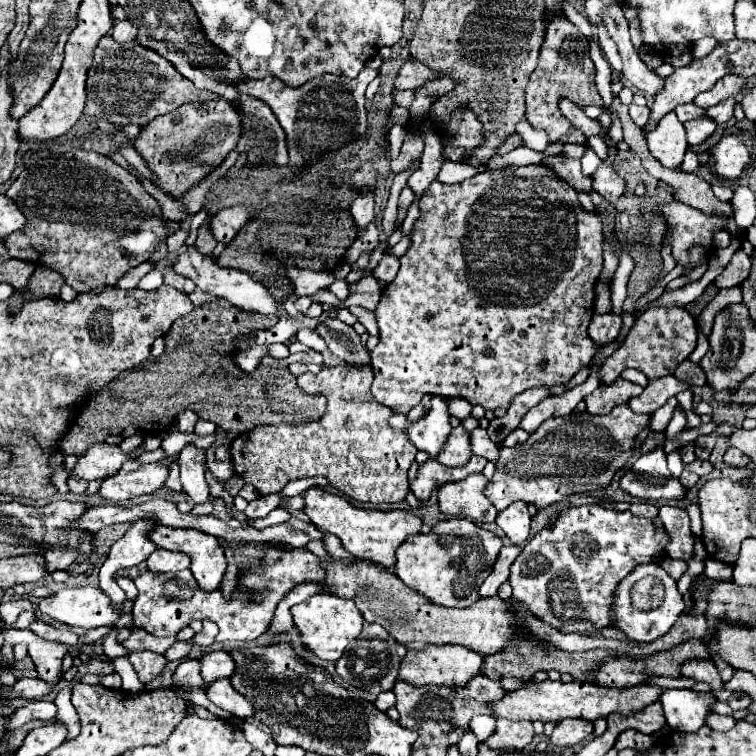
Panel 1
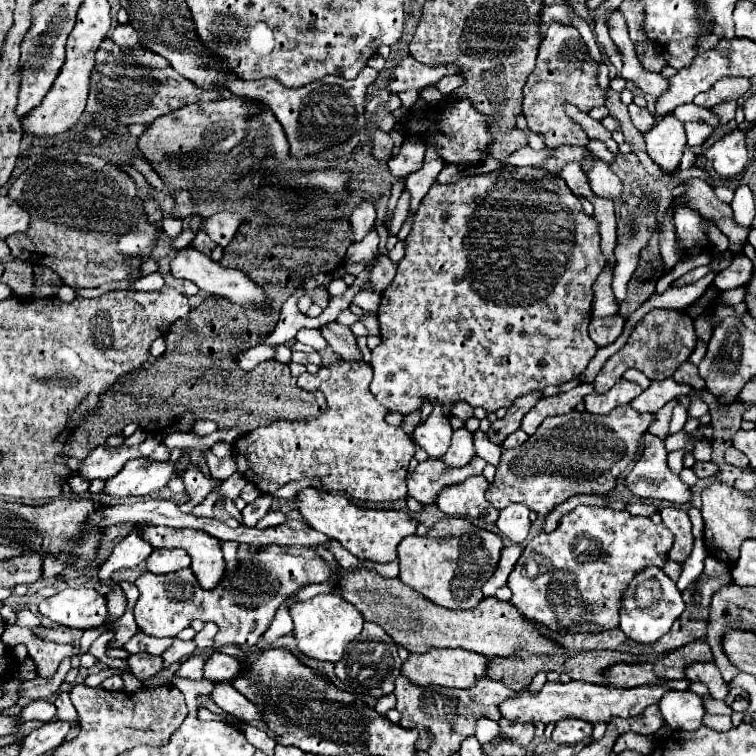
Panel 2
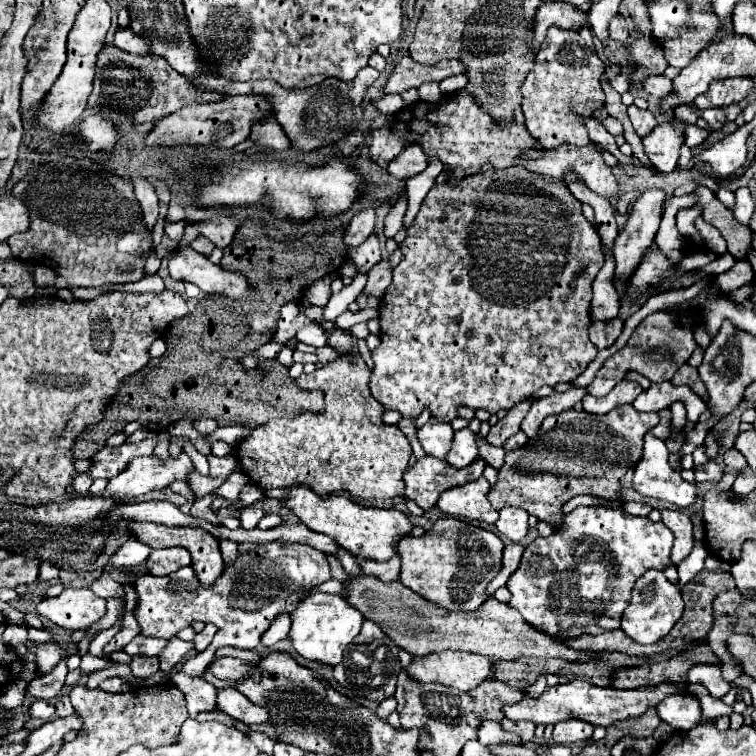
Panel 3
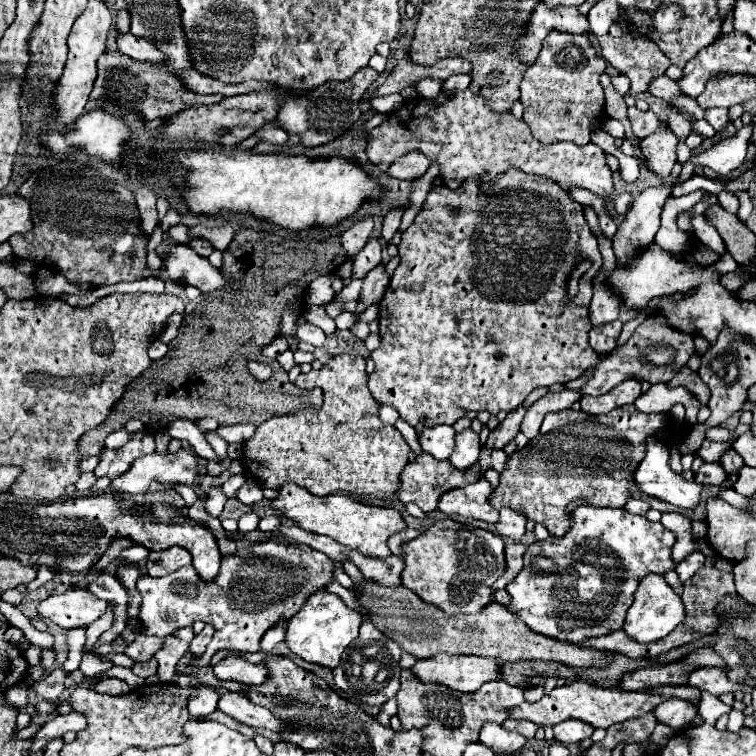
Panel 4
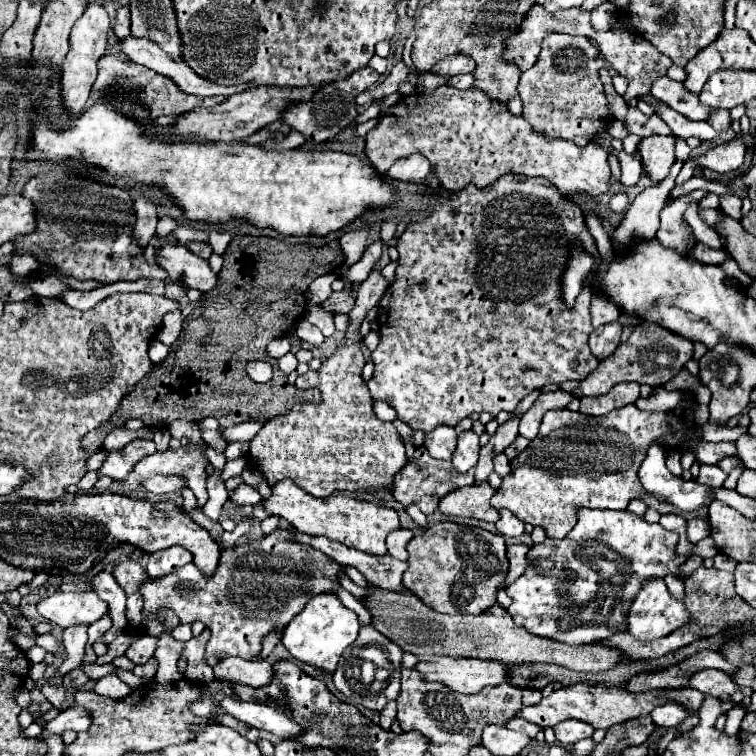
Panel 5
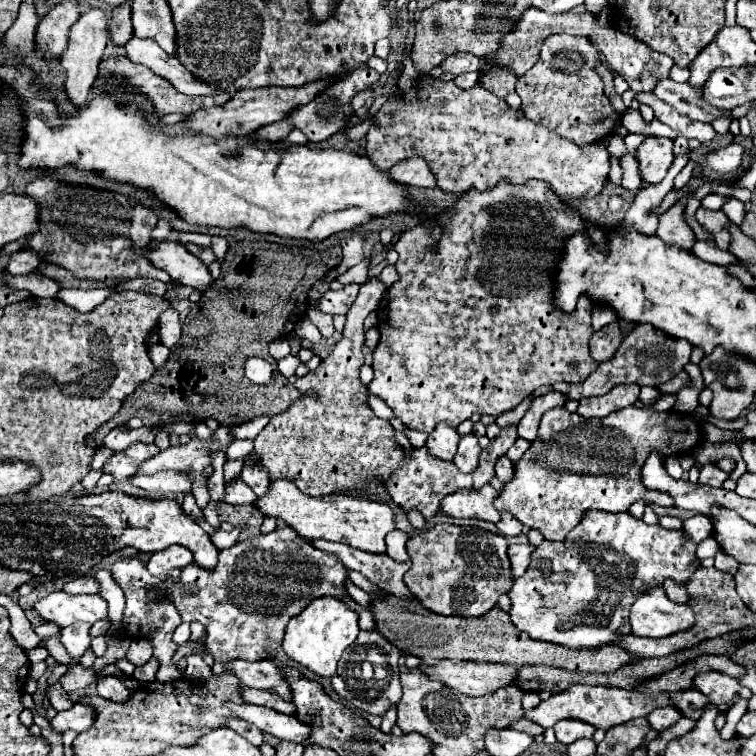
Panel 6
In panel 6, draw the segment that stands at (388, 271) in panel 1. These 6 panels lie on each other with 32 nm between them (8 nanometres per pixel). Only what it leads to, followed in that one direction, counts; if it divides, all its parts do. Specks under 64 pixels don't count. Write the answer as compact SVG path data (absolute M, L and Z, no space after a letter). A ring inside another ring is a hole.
M372 278L366 284L360 286L358 298L354 300L352 308L346 314L346 326L342 330L342 340L336 342L336 346L330 350L330 354L320 362L320 376L316 372L308 372L304 378L296 380L296 388L302 392L302 396L288 408L288 412L282 412L270 420L270 424L254 438L254 454L260 456L260 462L266 466L270 480L288 478L300 492L306 496L326 496L350 488L360 488L368 480L386 480L396 466L400 466L404 458L404 450L398 446L394 438L394 428L388 420L380 420L368 406L368 394L366 386L360 382L360 366L364 364L364 318L378 308L382 294L386 292L386 286Z

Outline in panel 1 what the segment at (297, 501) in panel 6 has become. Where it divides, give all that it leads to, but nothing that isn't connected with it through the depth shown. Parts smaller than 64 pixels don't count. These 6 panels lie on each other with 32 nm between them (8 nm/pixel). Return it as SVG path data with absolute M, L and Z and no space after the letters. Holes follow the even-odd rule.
M308 488L304 492L304 514L324 534L340 538L342 546L358 560L370 560L382 566L396 564L396 548L412 534L418 534L422 520L408 510L364 510L352 506L344 496L324 492L322 488Z

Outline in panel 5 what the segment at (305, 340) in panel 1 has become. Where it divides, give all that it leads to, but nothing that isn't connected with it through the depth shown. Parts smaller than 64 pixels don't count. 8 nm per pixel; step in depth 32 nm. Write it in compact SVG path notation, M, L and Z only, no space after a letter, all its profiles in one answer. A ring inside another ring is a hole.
M306 318L296 324L296 334L298 334L300 340L306 340L306 342L310 342L310 344L314 344L314 346L320 346L320 344L324 342L322 332L320 332L314 324L310 324Z

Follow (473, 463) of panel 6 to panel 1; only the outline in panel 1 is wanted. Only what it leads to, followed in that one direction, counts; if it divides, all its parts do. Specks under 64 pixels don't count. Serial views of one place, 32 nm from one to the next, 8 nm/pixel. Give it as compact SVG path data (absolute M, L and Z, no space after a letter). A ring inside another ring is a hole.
M462 426L454 428L446 448L438 454L438 462L444 462L446 466L464 466L472 456L470 448L470 432L466 432Z

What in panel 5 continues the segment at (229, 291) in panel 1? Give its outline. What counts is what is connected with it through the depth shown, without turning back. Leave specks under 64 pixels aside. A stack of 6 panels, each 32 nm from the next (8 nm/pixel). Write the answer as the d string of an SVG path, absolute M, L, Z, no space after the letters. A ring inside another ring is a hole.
M166 242L156 250L156 262L164 268L172 282L208 292L218 284L218 276L210 270L208 262L192 254L186 246L176 242Z

